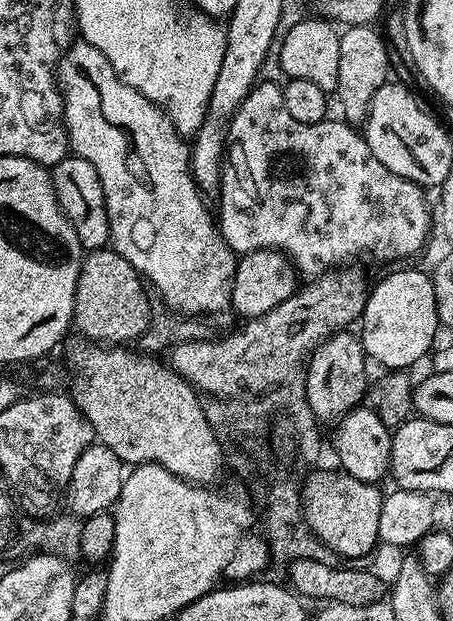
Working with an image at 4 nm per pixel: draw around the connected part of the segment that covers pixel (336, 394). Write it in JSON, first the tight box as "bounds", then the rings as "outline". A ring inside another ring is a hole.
{"bounds":[306,329,369,425],"outline":[[[344,329],[338,331],[336,335],[330,335],[324,343],[320,343],[311,352],[306,360],[308,403],[320,424],[326,425],[327,422],[330,424],[347,415],[353,408],[360,406],[368,394],[367,366],[369,366],[369,360],[363,349],[362,338],[356,332],[354,335],[353,332],[354,330]]]}

